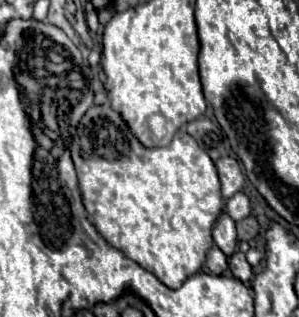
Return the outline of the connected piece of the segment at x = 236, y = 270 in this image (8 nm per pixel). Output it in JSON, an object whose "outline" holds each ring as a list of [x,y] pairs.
{"outline":[[[235,252],[233,256],[229,256],[229,270],[233,272],[233,276],[241,282],[249,282],[251,276],[253,276],[253,270],[249,266],[249,262],[245,260],[245,254],[243,252]]]}

